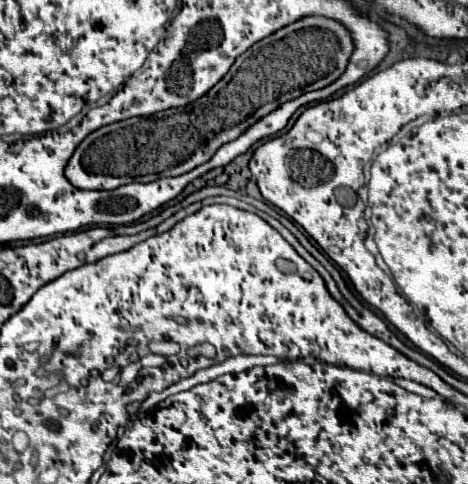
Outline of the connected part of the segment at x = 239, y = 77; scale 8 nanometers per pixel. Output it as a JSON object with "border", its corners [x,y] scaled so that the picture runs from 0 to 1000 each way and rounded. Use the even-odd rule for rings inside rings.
{"border":[[[675,33],[645,37],[585,66],[581,74],[556,83],[538,99],[530,99],[517,116],[504,120],[487,153],[457,182],[449,182],[419,211],[389,223],[389,236],[393,236],[389,277],[385,277],[385,240],[376,244],[376,231],[385,231],[385,223],[380,227],[363,223],[363,227],[350,227],[350,231],[338,231],[312,244],[274,244],[274,248],[244,252],[235,260],[218,260],[192,281],[184,281],[175,298],[162,306],[162,314],[154,318],[141,343],[141,368],[162,388],[175,388],[175,393],[244,393],[278,376],[329,376],[350,364],[397,360],[415,351],[419,343],[444,335],[470,302],[517,281],[538,256],[560,248],[581,227],[598,223],[603,215],[654,190],[684,186],[709,174],[739,145],[748,107],[752,107],[752,83],[731,50],[714,41],[697,41],[697,37],[675,37]]]}

